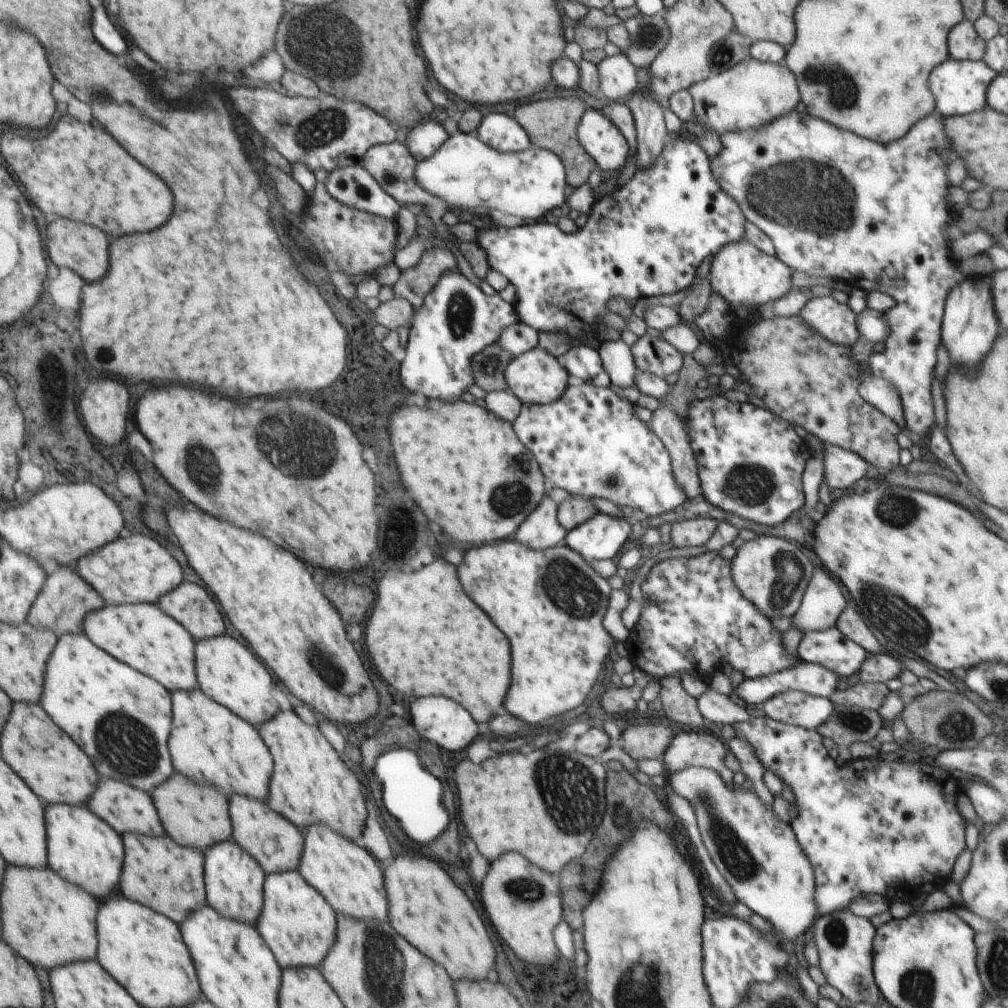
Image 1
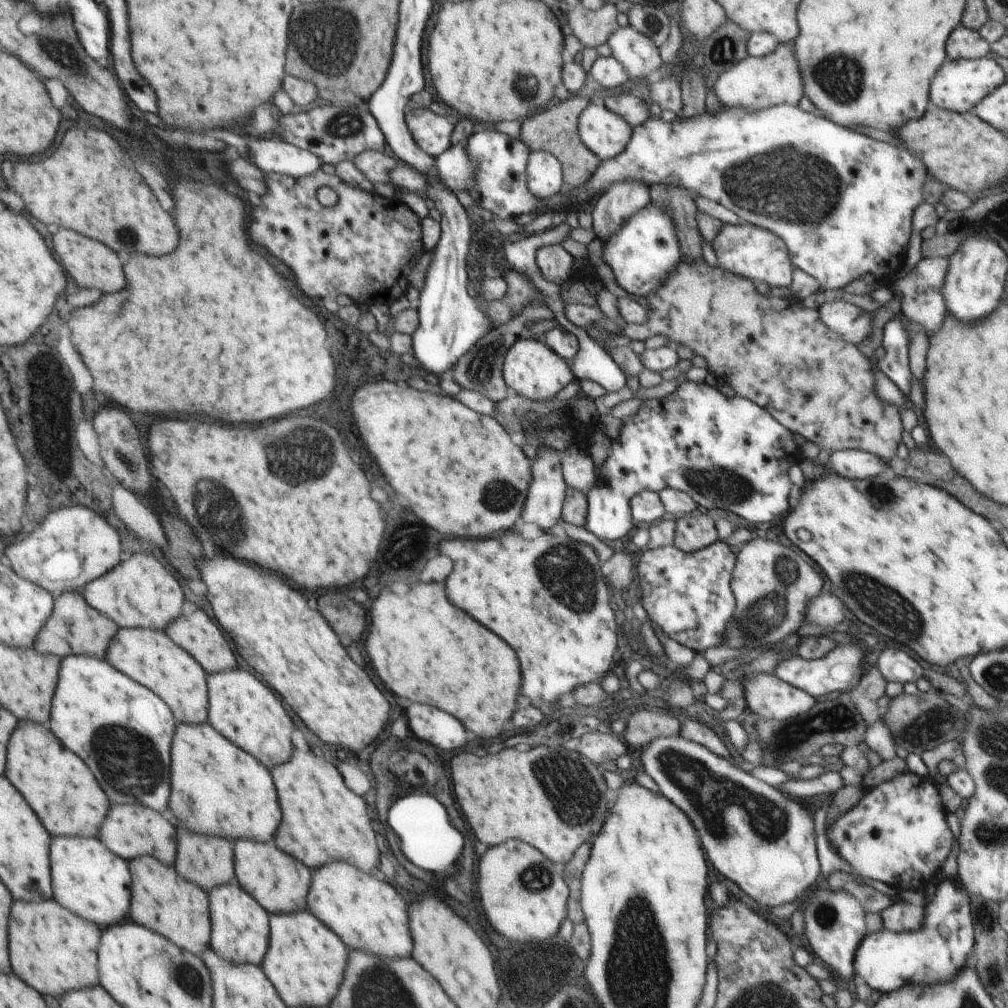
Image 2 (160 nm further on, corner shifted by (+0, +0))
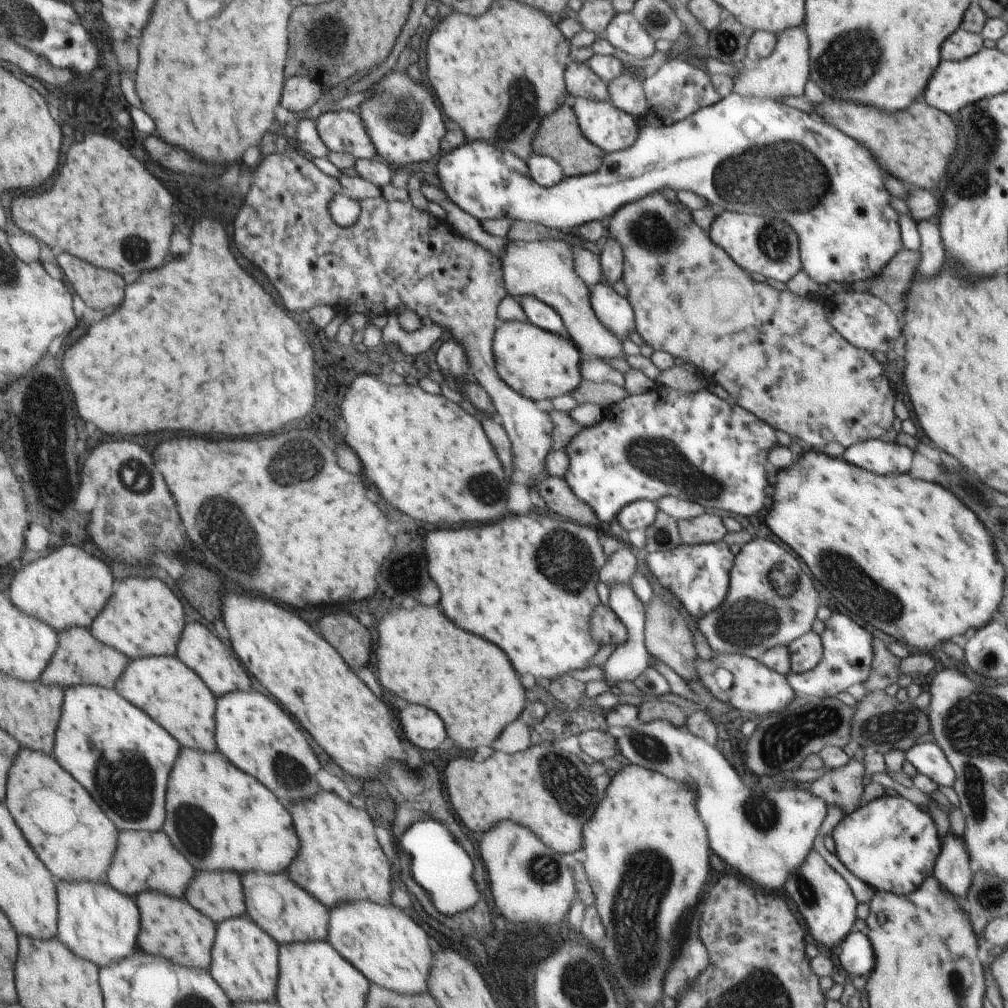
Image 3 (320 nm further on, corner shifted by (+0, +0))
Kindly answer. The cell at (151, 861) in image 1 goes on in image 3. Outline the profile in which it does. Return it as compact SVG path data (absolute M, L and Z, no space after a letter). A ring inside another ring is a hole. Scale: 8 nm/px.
M154 891L137 895L135 903L141 914L142 936L138 936L138 949L183 967L209 972L211 950L217 933L212 920L190 907L185 899L178 902Z

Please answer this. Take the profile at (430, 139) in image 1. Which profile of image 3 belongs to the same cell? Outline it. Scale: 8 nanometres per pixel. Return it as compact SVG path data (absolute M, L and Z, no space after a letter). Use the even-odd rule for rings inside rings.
M390 71L371 87L372 94L359 105L359 115L364 123L365 131L376 149L377 158L384 160L392 168L416 164L423 160L430 160L438 154L440 140L450 126L442 126L442 114L438 112L432 94L422 83L414 82L414 76Z

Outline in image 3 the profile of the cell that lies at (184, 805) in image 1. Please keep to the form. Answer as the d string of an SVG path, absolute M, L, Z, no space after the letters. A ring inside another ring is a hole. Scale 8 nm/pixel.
M195 871L195 877L183 896L190 907L207 916L215 926L228 919L247 916L243 884L240 884L240 878L237 874L226 872L226 876L224 876L224 872L210 872L210 874L208 872L198 874L198 872Z

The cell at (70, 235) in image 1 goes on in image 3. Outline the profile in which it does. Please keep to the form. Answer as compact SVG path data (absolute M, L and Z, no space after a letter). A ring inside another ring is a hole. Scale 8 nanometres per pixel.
M60 254L56 260L66 280L72 284L72 288L78 292L76 295L86 306L104 310L108 306L118 306L124 300L126 284L122 276L90 266L88 262L82 262L70 254Z

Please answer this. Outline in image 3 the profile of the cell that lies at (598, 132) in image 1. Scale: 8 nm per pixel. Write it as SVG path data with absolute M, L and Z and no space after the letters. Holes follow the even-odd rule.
M575 97L573 109L584 136L604 152L620 152L636 142L639 130L635 118L616 108L610 101L595 101L584 97Z

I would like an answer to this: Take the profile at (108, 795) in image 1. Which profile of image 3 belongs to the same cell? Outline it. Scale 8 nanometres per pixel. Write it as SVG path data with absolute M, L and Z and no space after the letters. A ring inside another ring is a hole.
M120 831L117 852L107 872L107 882L111 887L134 899L147 891L183 898L194 877L193 866L176 850L163 831Z

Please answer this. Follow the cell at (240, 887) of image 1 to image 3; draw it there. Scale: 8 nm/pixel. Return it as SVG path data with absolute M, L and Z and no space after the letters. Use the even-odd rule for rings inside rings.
M248 916L216 925L209 973L232 1003L272 1003L279 983L279 946Z

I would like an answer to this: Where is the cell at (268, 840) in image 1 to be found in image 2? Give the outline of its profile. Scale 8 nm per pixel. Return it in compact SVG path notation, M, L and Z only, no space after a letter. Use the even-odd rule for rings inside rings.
M242 839L234 841L232 845L235 881L267 913L270 915L285 913L287 915L307 910L307 898L312 884L312 870L270 843L248 842L248 839Z

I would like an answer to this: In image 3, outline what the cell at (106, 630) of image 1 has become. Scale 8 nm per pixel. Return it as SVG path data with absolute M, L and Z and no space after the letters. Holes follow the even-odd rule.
M176 656L174 657L144 657L130 660L125 674L115 684L115 691L121 693L132 704L138 708L144 708L152 720L167 729L168 732L178 741L182 749L194 749L211 753L217 750L215 741L215 708L216 697L212 691L204 684L204 681L185 664L182 664Z

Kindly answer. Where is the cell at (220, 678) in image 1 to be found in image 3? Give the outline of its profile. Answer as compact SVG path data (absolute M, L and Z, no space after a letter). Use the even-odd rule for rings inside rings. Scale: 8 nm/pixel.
M254 690L234 691L216 698L216 746L230 764L273 792L288 811L294 803L310 800L322 792L322 786L316 780L320 762L290 713Z

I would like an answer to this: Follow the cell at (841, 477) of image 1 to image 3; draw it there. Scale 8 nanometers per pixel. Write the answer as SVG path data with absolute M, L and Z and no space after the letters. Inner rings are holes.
M886 438L868 439L850 445L844 460L878 474L902 474L910 472L914 462L914 451L908 446Z

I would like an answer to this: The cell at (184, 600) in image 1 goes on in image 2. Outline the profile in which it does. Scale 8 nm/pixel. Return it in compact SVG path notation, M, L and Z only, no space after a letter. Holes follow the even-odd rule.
M198 607L189 616L181 614L169 625L167 633L180 648L196 659L208 675L239 668L220 628Z

